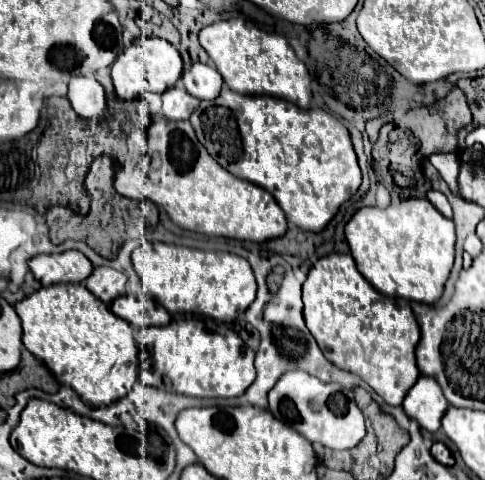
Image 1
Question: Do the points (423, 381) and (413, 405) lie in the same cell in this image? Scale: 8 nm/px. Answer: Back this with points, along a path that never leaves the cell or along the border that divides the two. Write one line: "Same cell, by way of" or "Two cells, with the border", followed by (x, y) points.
Same cell, by way of (421, 394)

